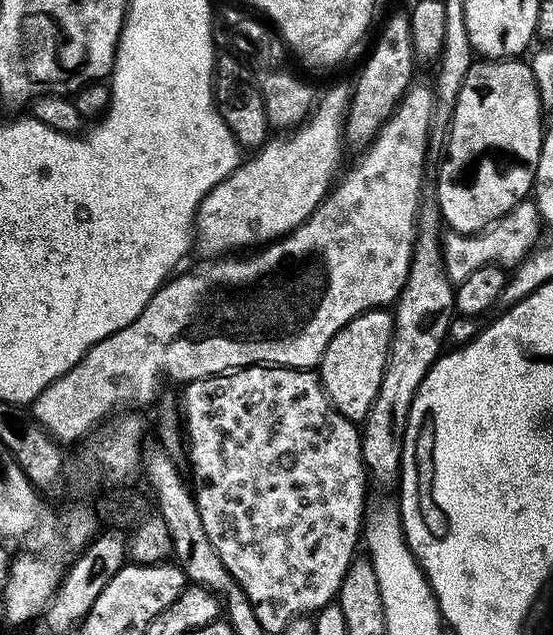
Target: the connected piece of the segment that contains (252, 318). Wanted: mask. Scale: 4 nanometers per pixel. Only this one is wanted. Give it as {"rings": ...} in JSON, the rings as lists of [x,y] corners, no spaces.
{"rings":[[[420,82],[413,83],[392,115],[380,126],[374,140],[367,145],[362,153],[364,156],[347,173],[345,173],[346,171],[342,173],[342,176],[344,175],[343,181],[341,181],[341,176],[338,183],[330,189],[329,194],[315,207],[313,214],[307,221],[301,226],[297,226],[288,236],[281,236],[278,240],[271,241],[270,244],[256,247],[246,254],[224,254],[218,258],[204,259],[202,261],[204,264],[199,264],[196,268],[189,269],[188,272],[180,271],[174,278],[168,279],[163,287],[157,289],[153,294],[153,298],[147,303],[145,310],[141,310],[141,314],[137,314],[137,318],[133,322],[129,322],[129,326],[117,330],[117,334],[109,334],[109,338],[94,344],[68,372],[61,374],[52,384],[45,386],[45,390],[41,390],[38,398],[31,401],[29,405],[29,411],[35,417],[36,422],[54,440],[59,441],[60,445],[68,446],[67,444],[73,443],[74,440],[81,439],[80,441],[82,441],[84,438],[90,437],[91,433],[104,420],[120,410],[135,410],[140,407],[138,404],[154,405],[165,384],[163,376],[168,376],[171,380],[190,382],[205,380],[209,376],[222,376],[224,372],[234,372],[237,368],[249,368],[253,364],[280,368],[302,368],[304,370],[314,369],[323,357],[323,351],[329,346],[329,342],[350,320],[357,318],[362,312],[394,305],[403,293],[403,287],[407,284],[407,275],[411,269],[411,256],[415,253],[419,210],[425,196],[423,193],[423,171],[427,168],[427,144],[432,143],[431,122],[434,118],[434,91],[428,85],[426,88]]]}

